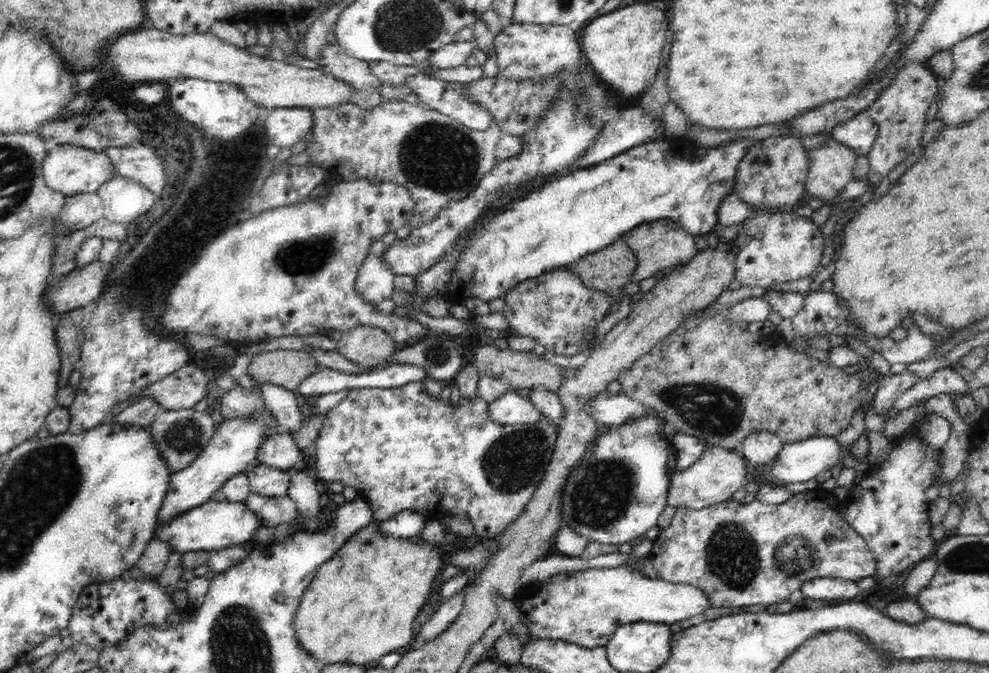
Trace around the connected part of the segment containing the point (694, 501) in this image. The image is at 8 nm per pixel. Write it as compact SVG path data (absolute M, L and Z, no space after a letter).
M707 446L707 450L686 470L676 471L672 475L667 494L667 505L685 506L692 510L702 510L728 500L740 488L746 486L746 465L744 456L737 451L718 446Z

